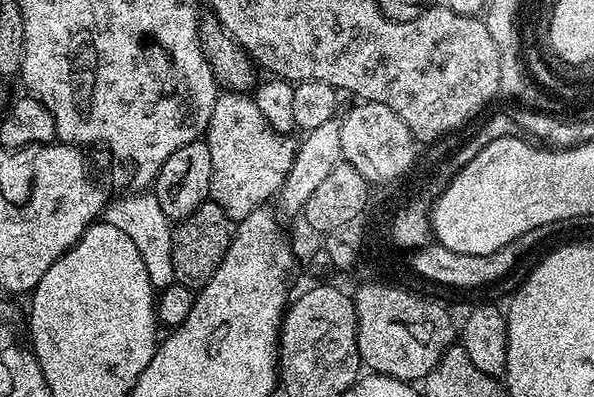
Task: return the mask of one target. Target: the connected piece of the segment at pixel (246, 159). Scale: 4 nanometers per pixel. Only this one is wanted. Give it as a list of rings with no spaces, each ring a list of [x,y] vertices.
[[[224,91],[217,96],[206,130],[212,168],[208,196],[226,211],[229,222],[246,219],[254,210],[267,206],[268,200],[283,189],[298,148],[291,139],[270,125],[251,96],[240,91]]]

